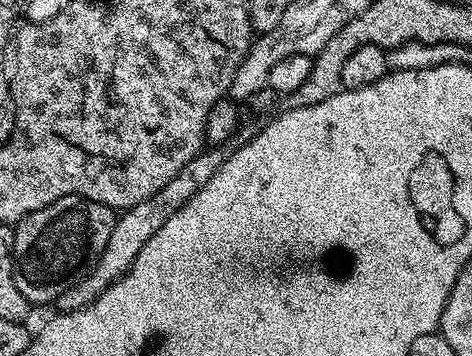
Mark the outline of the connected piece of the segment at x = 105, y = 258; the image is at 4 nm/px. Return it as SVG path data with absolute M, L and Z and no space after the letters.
M205 148L194 159L190 159L190 163L186 163L186 167L182 167L182 171L178 171L178 175L174 175L174 179L170 179L170 183L166 183L166 187L154 191L154 195L150 195L150 199L142 199L142 203L123 210L116 218L114 231L110 231L110 240L106 242L102 255L98 255L98 263L94 263L94 267L88 272L87 277L82 278L78 284L67 289L62 295L58 295L58 299L54 302L55 308L62 313L78 311L82 307L94 303L94 299L98 299L98 295L105 293L118 278L126 275L126 271L130 271L138 251L142 251L142 247L146 247L146 243L150 243L154 231L158 231L158 227L162 227L162 223L166 223L166 219L170 219L170 215L174 215L174 211L181 209L199 189L206 187L206 183L210 183L210 179L218 171L218 167L222 167L225 156L223 148Z

